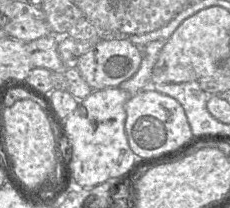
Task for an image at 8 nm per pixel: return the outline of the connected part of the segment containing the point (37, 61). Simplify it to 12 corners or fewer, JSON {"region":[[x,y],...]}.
{"region":[[49,34],[26,43],[34,67],[64,71],[60,37]]}

